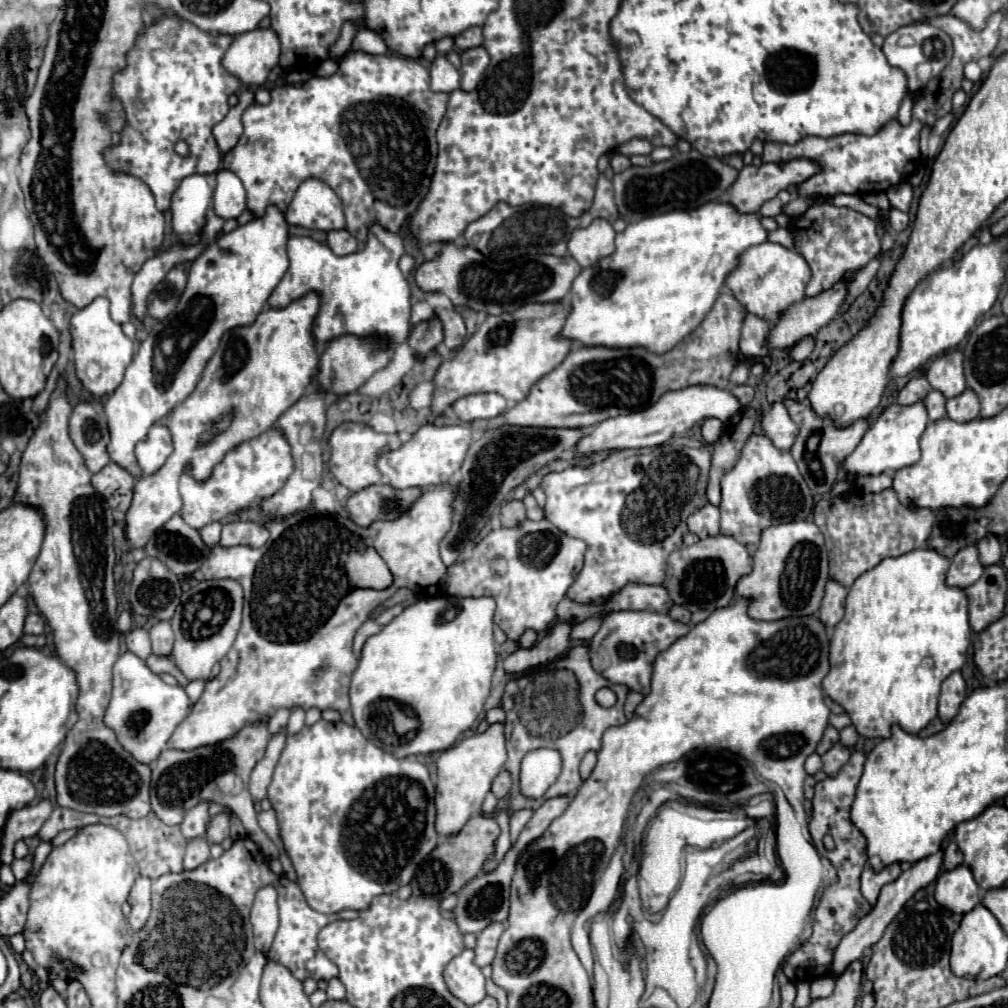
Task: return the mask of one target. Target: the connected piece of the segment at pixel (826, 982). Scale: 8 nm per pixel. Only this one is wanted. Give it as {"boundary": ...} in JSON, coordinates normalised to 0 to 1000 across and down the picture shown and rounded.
{"boundary":[[[821,967],[821,969],[815,969],[815,971],[812,971],[812,973],[808,973],[808,975],[806,975],[804,989],[806,989],[806,991],[821,989],[825,983],[827,983],[827,971]]]}

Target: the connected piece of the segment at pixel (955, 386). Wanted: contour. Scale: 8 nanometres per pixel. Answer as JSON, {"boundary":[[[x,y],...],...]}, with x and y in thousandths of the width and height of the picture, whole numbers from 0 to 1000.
{"boundary":[[[940,348],[933,354],[929,354],[919,374],[923,382],[937,390],[937,394],[948,394],[958,386],[958,374],[956,374],[956,350],[954,348]]]}

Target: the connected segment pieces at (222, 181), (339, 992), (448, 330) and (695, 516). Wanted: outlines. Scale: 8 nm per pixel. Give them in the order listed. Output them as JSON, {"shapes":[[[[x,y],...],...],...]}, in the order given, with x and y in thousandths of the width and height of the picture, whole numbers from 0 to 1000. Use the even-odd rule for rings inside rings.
{"shapes":[[[[218,168],[214,174],[214,191],[212,191],[212,209],[220,217],[238,215],[238,211],[244,207],[244,189],[240,180],[224,168]]],[[[331,969],[331,971],[327,971],[325,973],[325,981],[323,981],[323,985],[325,985],[325,991],[341,991],[343,989],[343,983],[341,983],[341,977],[337,975],[337,971],[335,969]]],[[[435,307],[433,313],[440,320],[440,342],[444,346],[454,346],[462,332],[462,322],[452,307]]],[[[700,499],[696,505],[692,505],[690,509],[687,509],[683,513],[683,525],[685,525],[685,529],[690,529],[694,535],[710,533],[710,531],[714,531],[712,517],[714,517],[712,503]]]]}

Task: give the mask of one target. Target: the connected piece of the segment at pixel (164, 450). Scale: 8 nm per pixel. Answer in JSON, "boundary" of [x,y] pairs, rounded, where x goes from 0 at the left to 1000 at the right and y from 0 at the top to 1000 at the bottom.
{"boundary":[[[151,422],[141,441],[135,441],[135,457],[143,471],[155,469],[171,449],[171,434],[163,422]]]}

